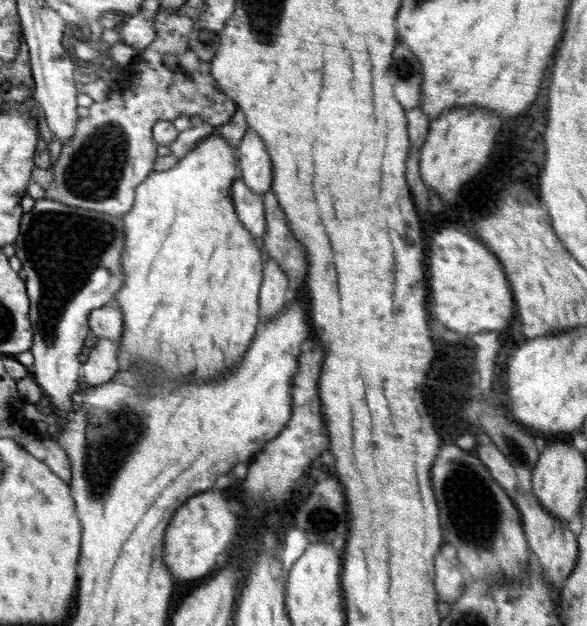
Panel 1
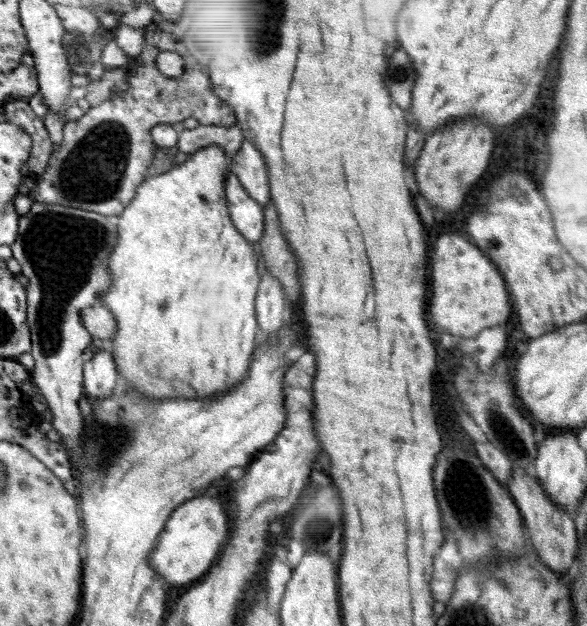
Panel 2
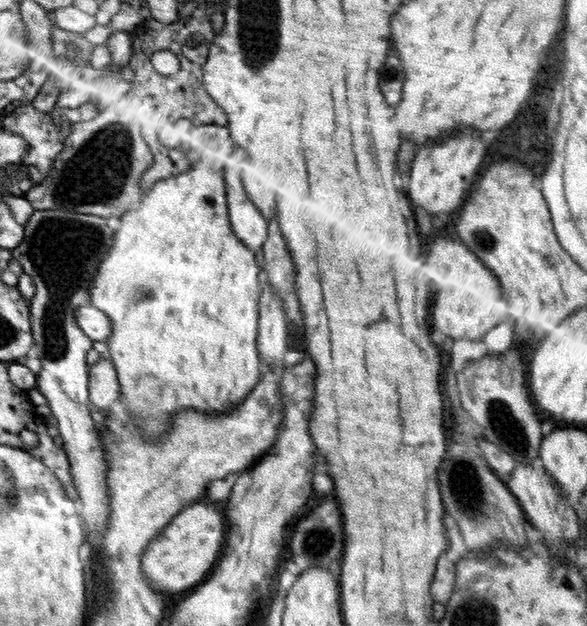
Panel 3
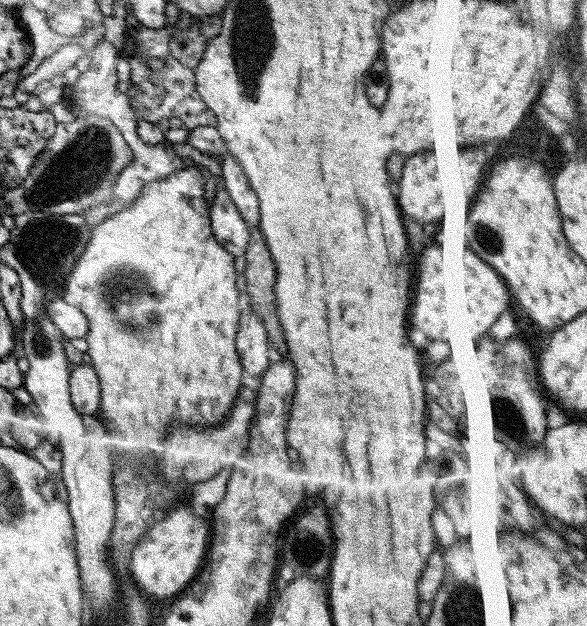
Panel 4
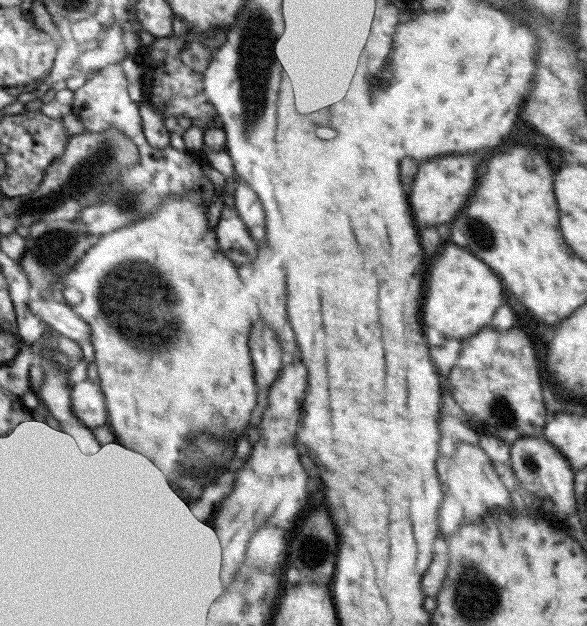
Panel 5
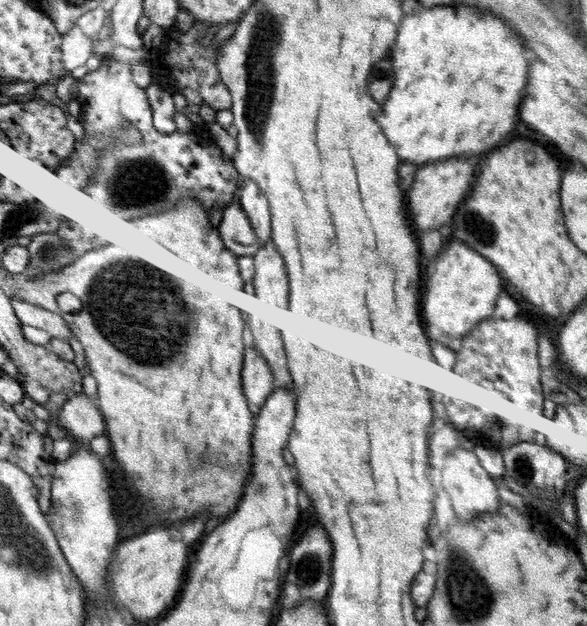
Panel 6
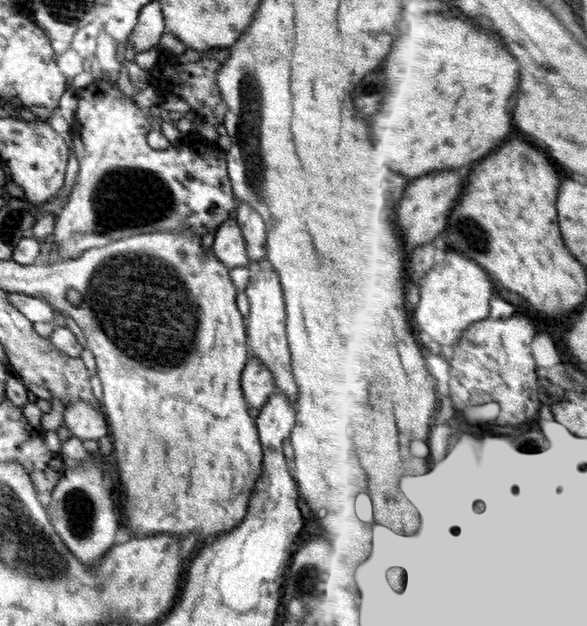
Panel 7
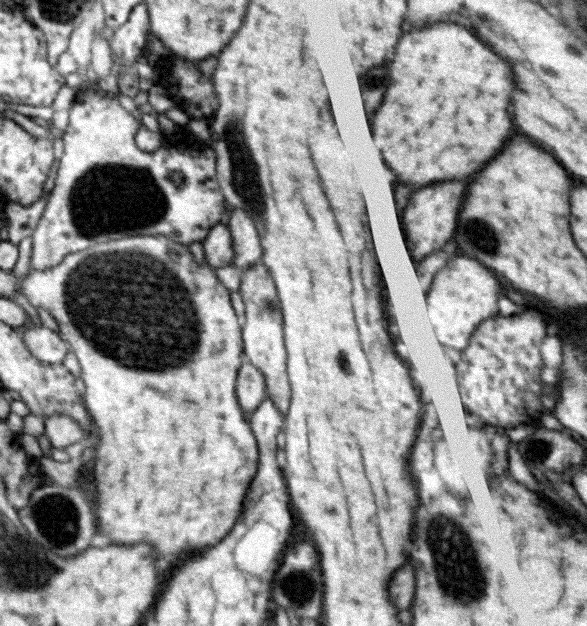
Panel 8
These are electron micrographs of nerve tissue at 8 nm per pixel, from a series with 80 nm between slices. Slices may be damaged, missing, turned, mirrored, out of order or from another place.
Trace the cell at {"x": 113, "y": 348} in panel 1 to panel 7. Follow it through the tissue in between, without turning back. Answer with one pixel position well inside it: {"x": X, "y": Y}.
{"x": 86, "y": 423}

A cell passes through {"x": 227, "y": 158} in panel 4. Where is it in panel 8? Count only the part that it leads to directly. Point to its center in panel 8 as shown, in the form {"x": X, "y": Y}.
{"x": 246, "y": 241}

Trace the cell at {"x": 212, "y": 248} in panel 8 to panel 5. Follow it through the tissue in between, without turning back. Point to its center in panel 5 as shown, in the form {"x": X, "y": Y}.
{"x": 233, "y": 240}

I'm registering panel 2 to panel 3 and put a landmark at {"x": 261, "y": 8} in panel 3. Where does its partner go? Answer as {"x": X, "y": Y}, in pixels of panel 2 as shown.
{"x": 265, "y": 10}

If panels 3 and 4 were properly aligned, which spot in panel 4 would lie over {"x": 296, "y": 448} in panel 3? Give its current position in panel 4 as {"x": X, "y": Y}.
{"x": 279, "y": 446}

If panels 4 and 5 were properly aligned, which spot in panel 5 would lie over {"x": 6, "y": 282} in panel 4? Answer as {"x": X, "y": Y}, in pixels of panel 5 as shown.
{"x": 14, "y": 286}

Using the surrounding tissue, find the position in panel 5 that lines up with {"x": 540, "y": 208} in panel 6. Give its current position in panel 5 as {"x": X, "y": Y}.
{"x": 537, "y": 214}

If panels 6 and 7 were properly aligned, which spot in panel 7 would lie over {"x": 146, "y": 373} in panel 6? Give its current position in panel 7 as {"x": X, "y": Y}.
{"x": 149, "y": 370}

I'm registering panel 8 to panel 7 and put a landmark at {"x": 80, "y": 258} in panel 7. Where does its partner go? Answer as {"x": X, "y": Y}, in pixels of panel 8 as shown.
{"x": 60, "y": 261}

